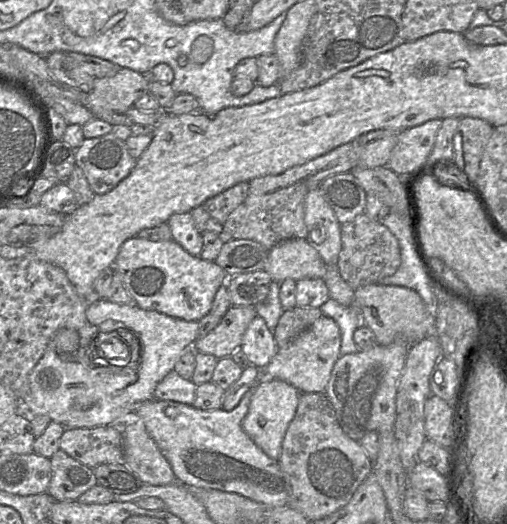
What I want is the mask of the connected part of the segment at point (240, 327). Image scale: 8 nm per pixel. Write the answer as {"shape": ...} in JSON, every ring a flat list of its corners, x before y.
{"shape":[[231,305,212,331,197,338,192,346,193,350,211,354,217,359,231,356,240,348,243,335,256,316,253,305]]}

